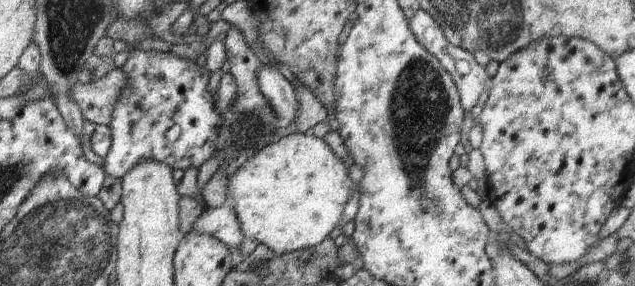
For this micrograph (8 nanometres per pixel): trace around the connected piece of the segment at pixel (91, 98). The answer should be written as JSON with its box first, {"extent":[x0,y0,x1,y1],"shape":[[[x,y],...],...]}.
{"extent":[71,68,126,126],"shape":[[[115,68],[91,83],[73,84],[71,95],[86,120],[108,126],[111,112],[125,86],[126,74],[121,68]]]}

